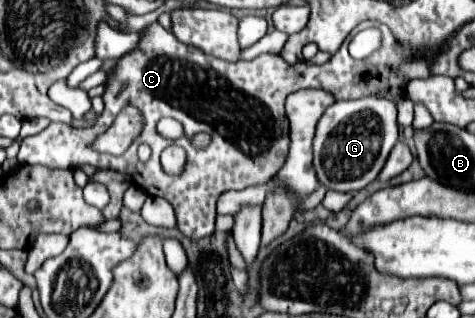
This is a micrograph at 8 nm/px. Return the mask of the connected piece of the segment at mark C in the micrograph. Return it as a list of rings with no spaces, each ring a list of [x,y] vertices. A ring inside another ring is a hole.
[[[153,22],[145,28],[139,46],[127,52],[117,66],[109,72],[105,82],[105,112],[89,128],[75,128],[61,122],[51,122],[43,132],[21,140],[17,160],[21,164],[43,164],[49,168],[77,168],[91,164],[97,170],[115,170],[127,174],[133,184],[143,188],[149,196],[165,198],[177,216],[179,230],[191,238],[203,238],[215,230],[215,202],[225,190],[243,190],[269,182],[285,164],[289,150],[289,128],[285,132],[285,98],[291,92],[303,88],[321,88],[331,92],[337,100],[361,98],[365,94],[381,94],[397,100],[405,94],[409,80],[397,76],[397,68],[403,62],[403,50],[397,46],[393,34],[383,28],[381,48],[365,60],[353,60],[347,52],[351,38],[363,28],[355,28],[343,42],[337,54],[333,54],[321,66],[307,66],[305,62],[287,64],[277,54],[261,54],[253,60],[225,62],[203,54],[195,46],[179,42],[169,30]],[[131,102],[147,120],[143,134],[131,144],[123,156],[95,152],[93,140],[105,132],[115,116]],[[163,116],[171,116],[183,124],[185,134],[177,140],[167,140],[157,132],[157,122]],[[195,132],[211,132],[211,146],[207,150],[195,150],[189,138]],[[147,142],[153,150],[149,162],[139,164],[137,146]],[[169,144],[177,144],[187,152],[187,164],[179,176],[165,174],[159,162],[159,154]]]

